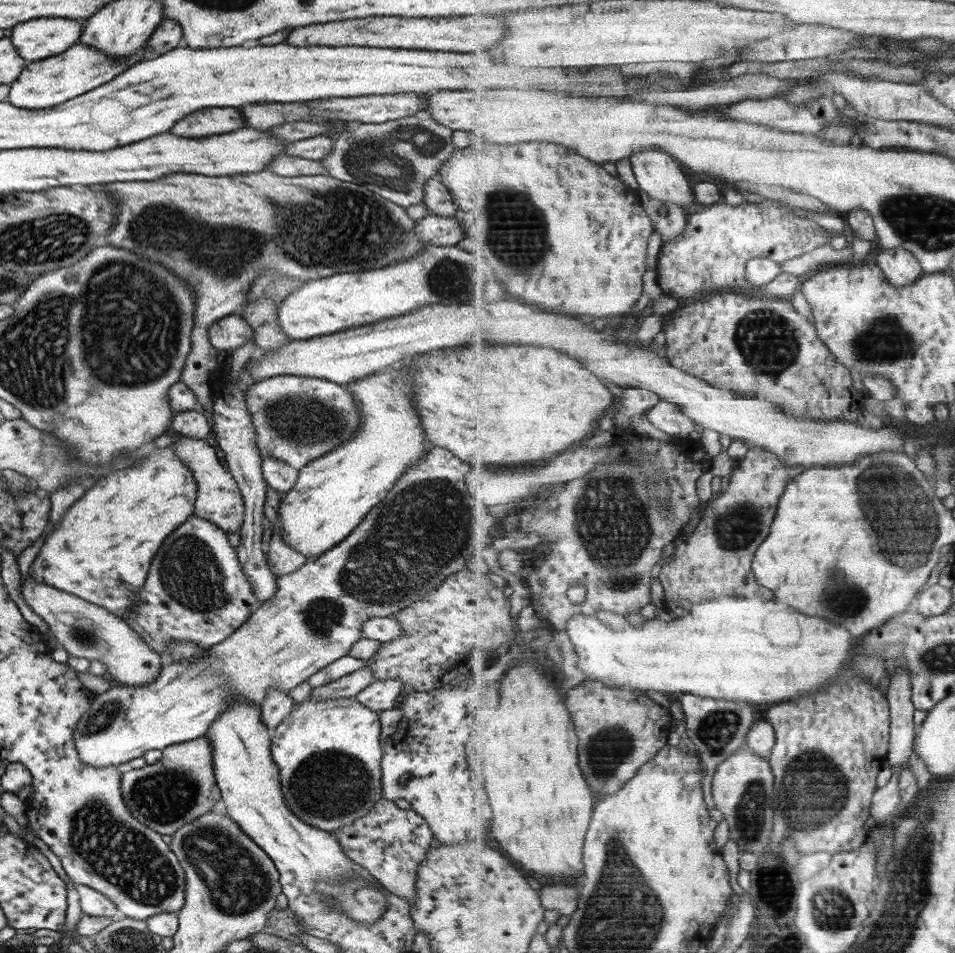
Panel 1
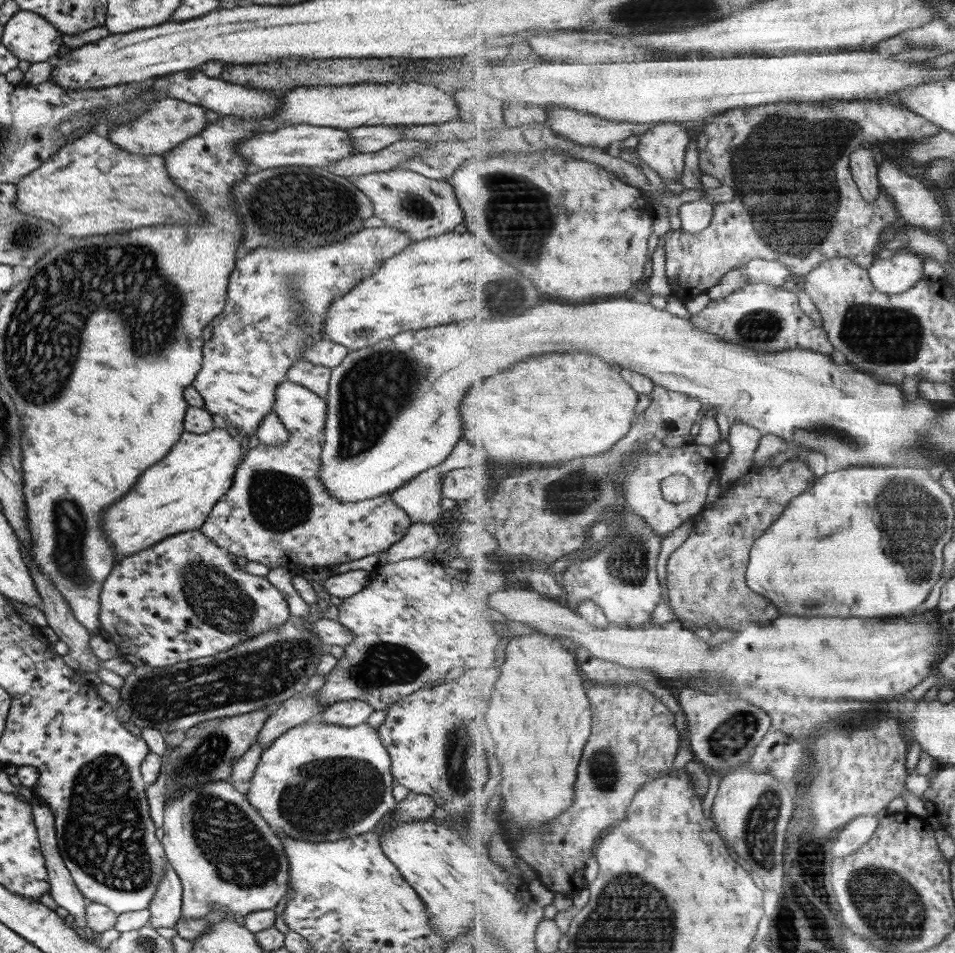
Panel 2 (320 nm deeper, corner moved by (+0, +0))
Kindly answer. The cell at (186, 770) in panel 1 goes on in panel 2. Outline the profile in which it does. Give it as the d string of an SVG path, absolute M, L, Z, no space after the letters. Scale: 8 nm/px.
M263 707L244 715L203 721L185 730L183 742L162 756L159 776L145 789L148 813L156 828L162 828L161 814L164 802L176 795L177 791L205 781L229 779L231 762L239 758L256 741L257 734L267 717L267 708Z

